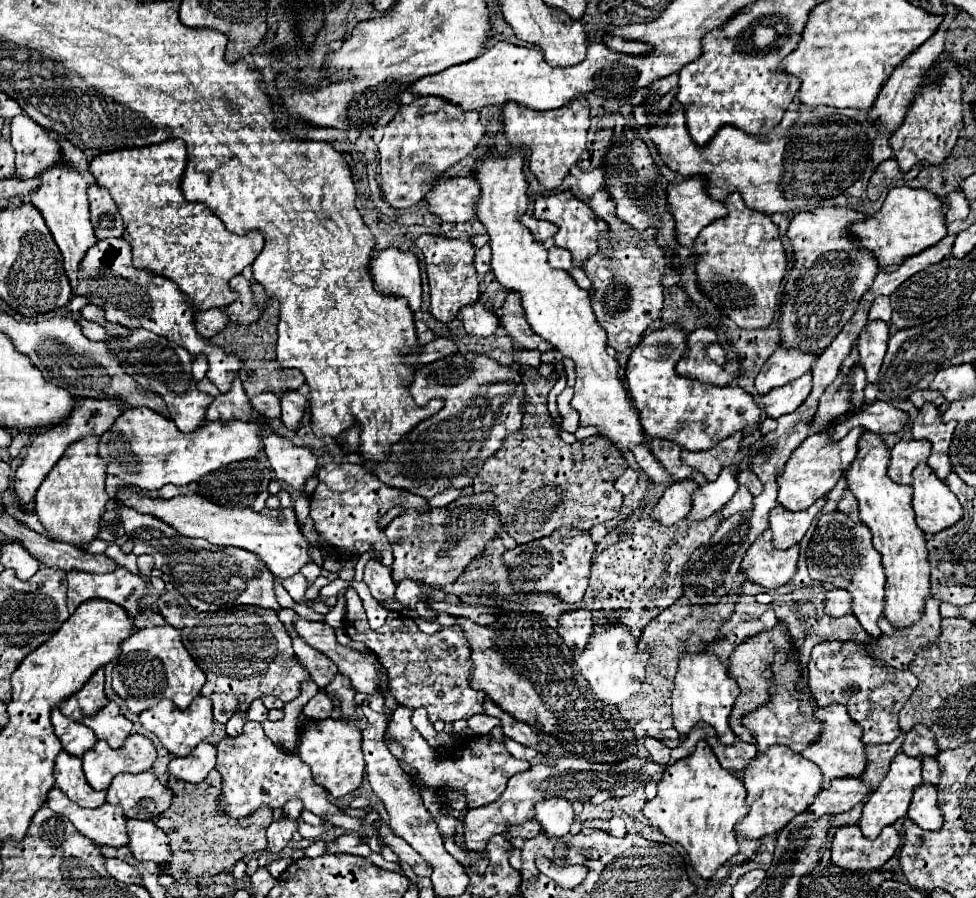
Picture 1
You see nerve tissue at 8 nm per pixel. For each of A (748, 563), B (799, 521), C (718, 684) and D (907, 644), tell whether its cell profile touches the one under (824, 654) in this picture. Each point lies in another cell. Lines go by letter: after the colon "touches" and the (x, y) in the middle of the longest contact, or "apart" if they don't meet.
A: apart
B: apart
C: apart
D: touches (880, 661)

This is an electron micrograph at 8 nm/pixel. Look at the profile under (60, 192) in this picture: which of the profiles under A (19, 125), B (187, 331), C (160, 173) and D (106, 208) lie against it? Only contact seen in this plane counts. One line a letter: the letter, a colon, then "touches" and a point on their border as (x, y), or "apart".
A: touches (57, 164)
B: touches (80, 263)
C: touches (90, 171)
D: touches (89, 213)

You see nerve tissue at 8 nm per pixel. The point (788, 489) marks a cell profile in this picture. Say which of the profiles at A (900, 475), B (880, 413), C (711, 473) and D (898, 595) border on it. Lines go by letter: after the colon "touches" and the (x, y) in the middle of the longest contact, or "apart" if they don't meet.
A: apart
B: touches (845, 434)
C: apart
D: touches (855, 456)

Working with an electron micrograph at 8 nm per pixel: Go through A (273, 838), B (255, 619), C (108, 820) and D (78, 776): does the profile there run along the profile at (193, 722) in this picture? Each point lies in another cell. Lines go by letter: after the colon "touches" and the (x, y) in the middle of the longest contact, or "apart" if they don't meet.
A: apart
B: touches (211, 703)
C: apart
D: apart

